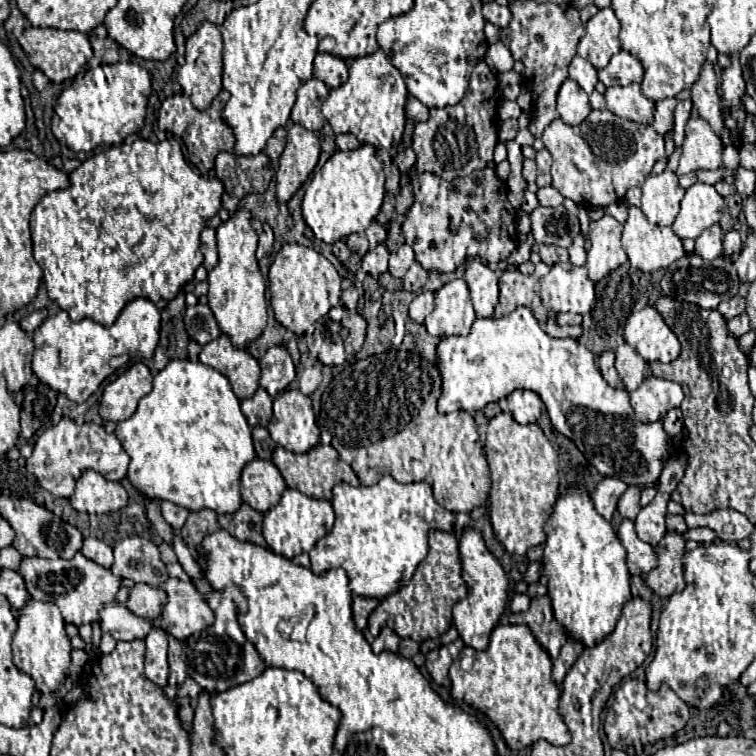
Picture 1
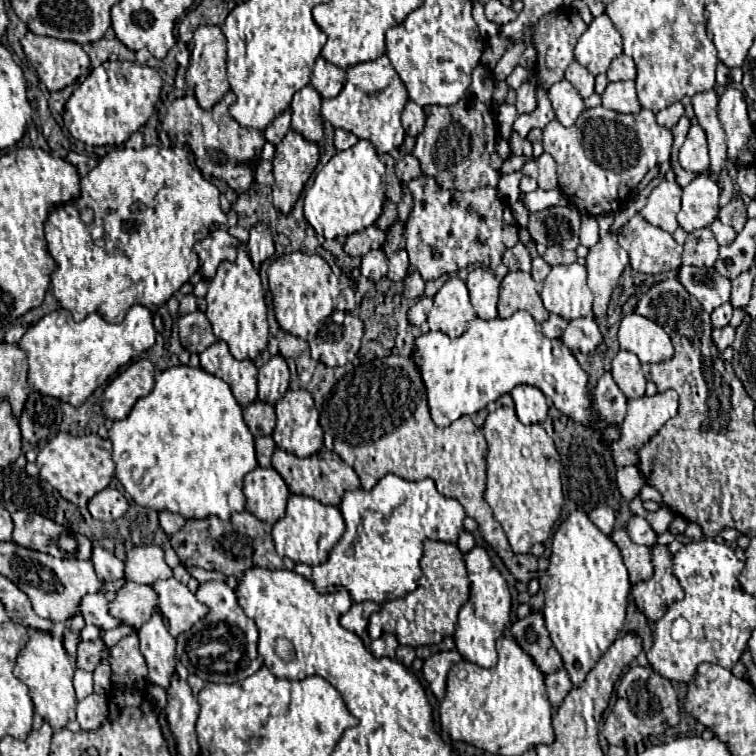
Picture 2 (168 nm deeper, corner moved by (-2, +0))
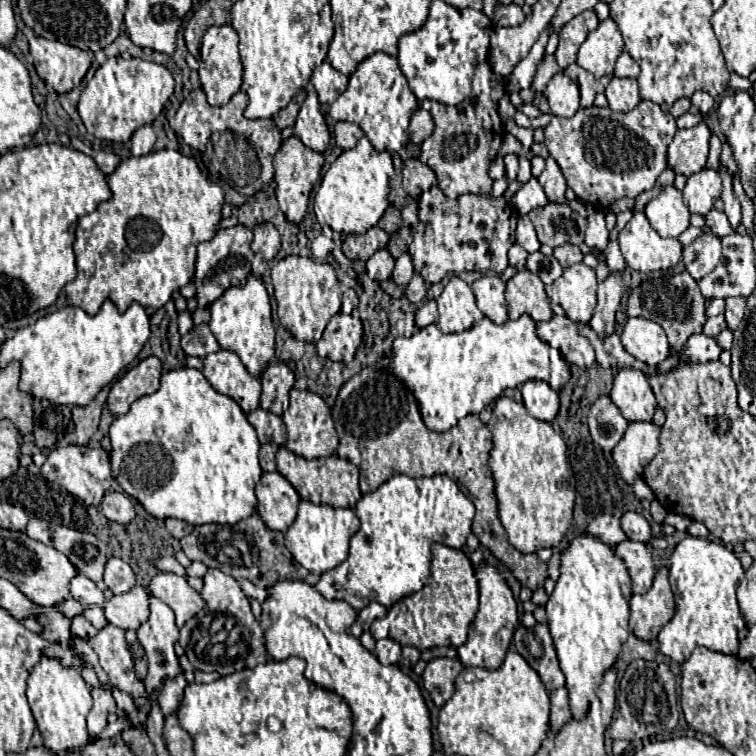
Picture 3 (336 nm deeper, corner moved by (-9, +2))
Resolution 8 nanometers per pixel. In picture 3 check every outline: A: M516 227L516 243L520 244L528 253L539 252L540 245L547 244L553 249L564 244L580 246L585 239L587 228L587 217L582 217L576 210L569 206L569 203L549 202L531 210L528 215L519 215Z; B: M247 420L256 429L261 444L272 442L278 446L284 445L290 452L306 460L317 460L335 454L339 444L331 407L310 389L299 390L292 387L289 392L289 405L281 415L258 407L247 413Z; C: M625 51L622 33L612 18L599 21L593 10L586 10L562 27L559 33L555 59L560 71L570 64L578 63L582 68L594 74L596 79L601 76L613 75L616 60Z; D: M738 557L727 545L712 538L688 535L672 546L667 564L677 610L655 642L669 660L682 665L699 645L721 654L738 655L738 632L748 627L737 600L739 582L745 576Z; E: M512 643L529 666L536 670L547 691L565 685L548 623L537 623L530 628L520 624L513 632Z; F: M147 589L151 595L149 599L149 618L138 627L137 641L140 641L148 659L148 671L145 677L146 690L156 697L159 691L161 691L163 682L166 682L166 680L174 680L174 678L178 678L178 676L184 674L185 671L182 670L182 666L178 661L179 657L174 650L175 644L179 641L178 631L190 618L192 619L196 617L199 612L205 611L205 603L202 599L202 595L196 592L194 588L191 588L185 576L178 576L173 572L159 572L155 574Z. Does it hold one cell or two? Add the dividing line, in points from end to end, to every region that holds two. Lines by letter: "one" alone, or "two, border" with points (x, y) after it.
A: two, border (528, 215), (535, 230), (540, 244)
B: two, border (281, 415), (285, 426), (284, 444)
C: two, border (599, 21), (597, 26), (587, 34), (579, 46), (576, 62)
D: one
E: one
F: two, border (151, 596), (157, 597), (169, 607), (174, 614), (175, 625), (179, 628)

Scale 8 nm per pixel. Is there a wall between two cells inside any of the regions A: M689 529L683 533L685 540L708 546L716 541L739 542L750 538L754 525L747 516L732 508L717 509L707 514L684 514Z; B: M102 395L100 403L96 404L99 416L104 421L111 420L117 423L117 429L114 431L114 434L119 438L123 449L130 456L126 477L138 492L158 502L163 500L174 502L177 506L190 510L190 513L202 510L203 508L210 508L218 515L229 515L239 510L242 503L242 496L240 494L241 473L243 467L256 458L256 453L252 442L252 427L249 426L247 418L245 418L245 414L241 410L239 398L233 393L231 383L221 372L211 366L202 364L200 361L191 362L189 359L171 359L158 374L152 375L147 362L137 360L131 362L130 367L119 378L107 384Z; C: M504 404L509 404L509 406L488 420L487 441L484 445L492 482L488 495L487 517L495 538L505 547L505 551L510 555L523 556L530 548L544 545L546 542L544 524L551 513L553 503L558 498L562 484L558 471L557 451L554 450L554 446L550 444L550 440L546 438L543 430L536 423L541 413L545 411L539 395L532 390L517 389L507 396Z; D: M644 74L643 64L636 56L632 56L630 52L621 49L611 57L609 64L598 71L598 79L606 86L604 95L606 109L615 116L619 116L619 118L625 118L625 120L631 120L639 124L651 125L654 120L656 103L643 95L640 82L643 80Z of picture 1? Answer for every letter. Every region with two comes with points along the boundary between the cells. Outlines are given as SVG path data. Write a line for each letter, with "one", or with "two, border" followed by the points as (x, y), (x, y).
A: two, border (689, 529), (691, 527), (708, 527), (716, 535), (717, 540)
B: two, border (154, 375), (151, 389), (138, 402), (135, 411), (127, 419), (122, 419), (117, 423)
C: two, border (506, 408), (519, 423), (535, 423)
D: two, border (639, 83), (634, 82), (627, 85), (612, 84), (606, 87)

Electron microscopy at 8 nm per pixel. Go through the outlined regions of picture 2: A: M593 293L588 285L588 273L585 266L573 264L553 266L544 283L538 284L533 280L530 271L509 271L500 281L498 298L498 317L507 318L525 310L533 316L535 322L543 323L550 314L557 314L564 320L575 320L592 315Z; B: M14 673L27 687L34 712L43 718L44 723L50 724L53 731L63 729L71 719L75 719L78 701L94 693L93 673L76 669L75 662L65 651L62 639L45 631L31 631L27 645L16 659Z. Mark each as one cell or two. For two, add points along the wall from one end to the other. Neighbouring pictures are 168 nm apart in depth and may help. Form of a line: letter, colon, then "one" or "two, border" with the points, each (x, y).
A: two, border (540, 285), (538, 288), (540, 300), (550, 313)
B: two, border (76, 669), (73, 673), (73, 688), (75, 697), (78, 700)

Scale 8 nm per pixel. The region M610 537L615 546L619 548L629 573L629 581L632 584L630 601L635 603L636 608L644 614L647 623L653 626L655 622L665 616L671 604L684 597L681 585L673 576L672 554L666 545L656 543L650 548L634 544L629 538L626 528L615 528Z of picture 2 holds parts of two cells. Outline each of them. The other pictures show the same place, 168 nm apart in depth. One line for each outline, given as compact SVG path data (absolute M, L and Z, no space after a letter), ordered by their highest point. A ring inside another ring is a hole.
M615 528L610 537L621 552L629 573L630 583L635 585L641 581L649 580L654 573L653 564L651 564L651 548L634 544L629 538L626 528Z
M658 543L652 546L653 576L632 585L630 593L630 601L644 614L650 626L665 616L671 604L684 597L681 585L673 576L672 554L667 548Z

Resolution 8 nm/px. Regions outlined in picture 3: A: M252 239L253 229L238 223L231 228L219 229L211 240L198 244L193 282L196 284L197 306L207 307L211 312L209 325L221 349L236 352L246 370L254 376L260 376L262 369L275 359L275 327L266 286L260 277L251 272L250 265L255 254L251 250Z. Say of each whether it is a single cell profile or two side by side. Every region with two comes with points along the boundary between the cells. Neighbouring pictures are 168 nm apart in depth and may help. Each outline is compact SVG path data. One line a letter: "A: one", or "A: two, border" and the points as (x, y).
A: two, border (250, 270), (242, 284), (230, 285), (208, 308)

